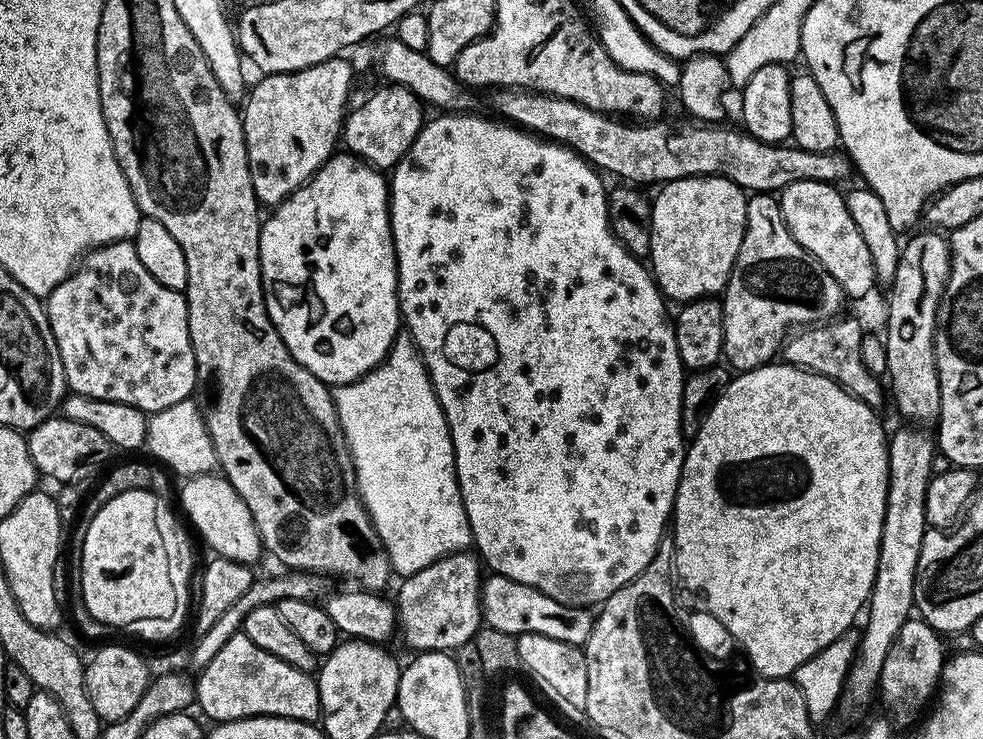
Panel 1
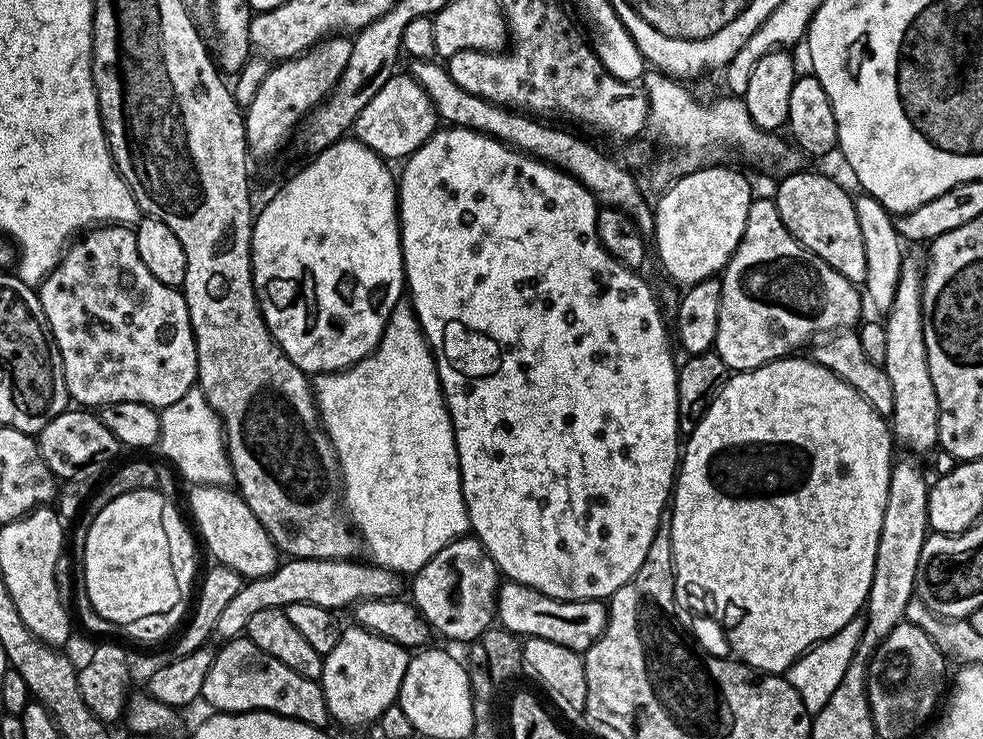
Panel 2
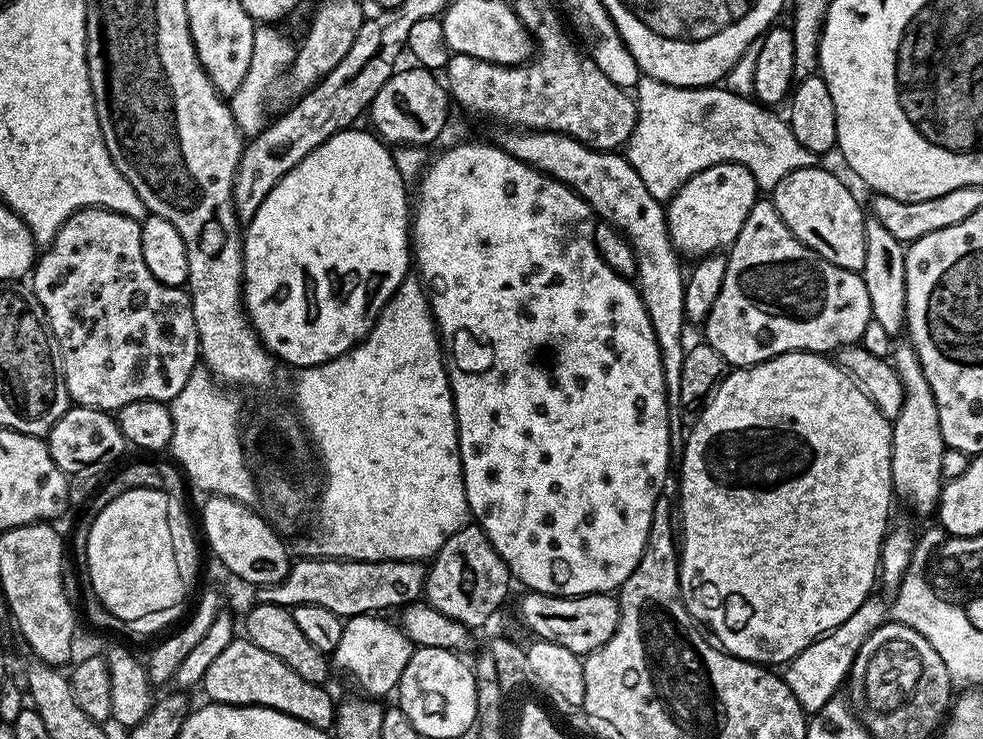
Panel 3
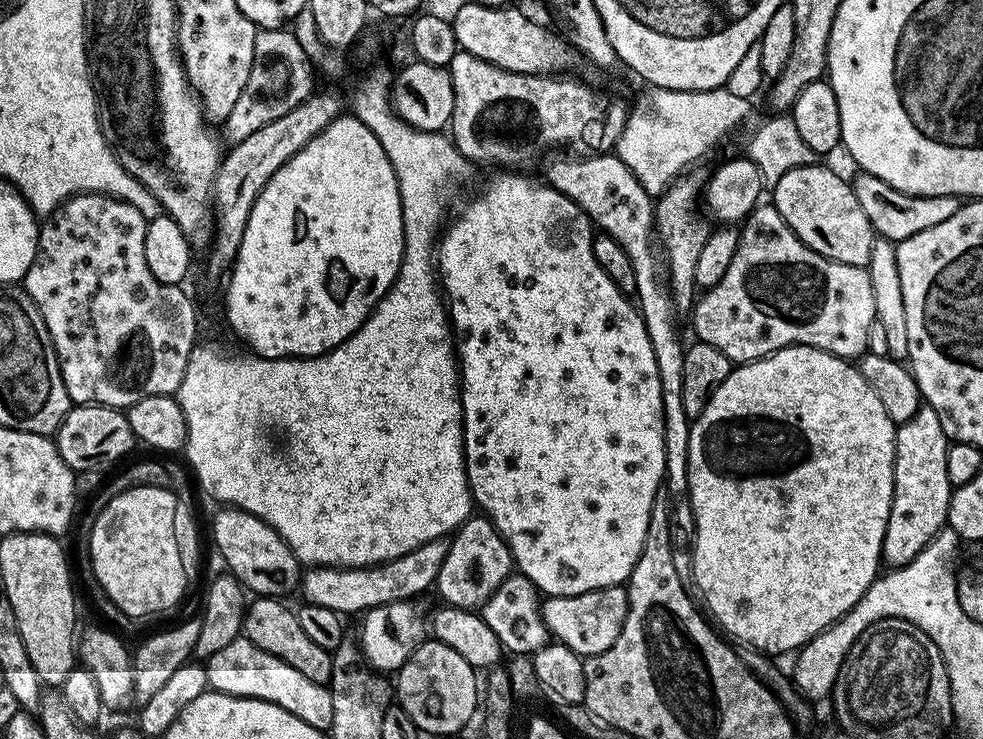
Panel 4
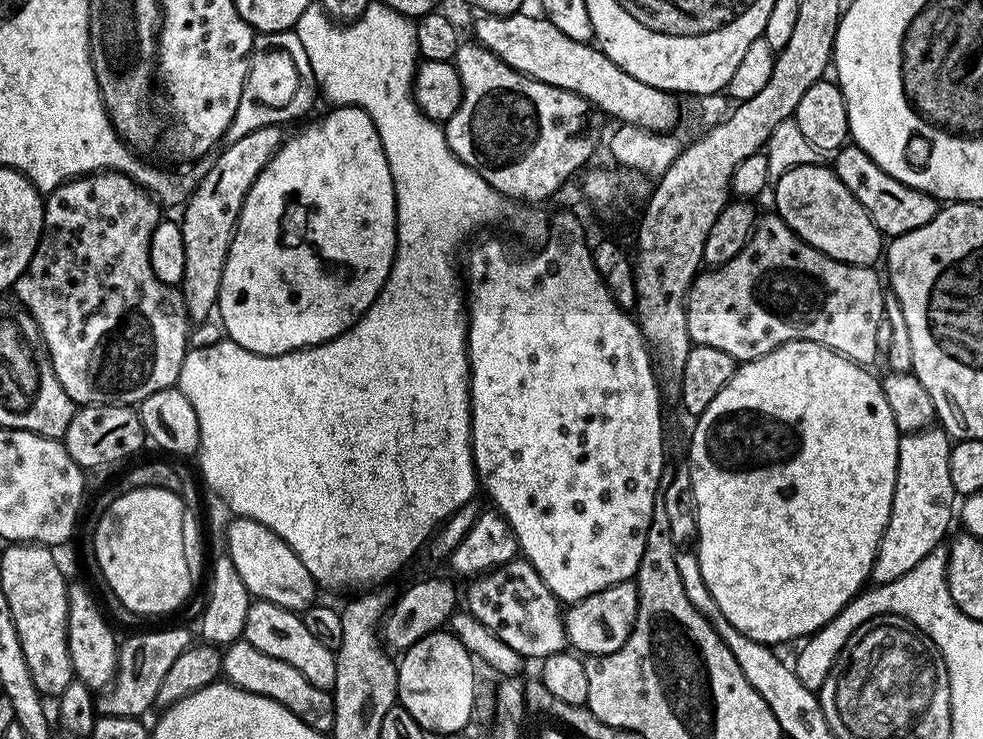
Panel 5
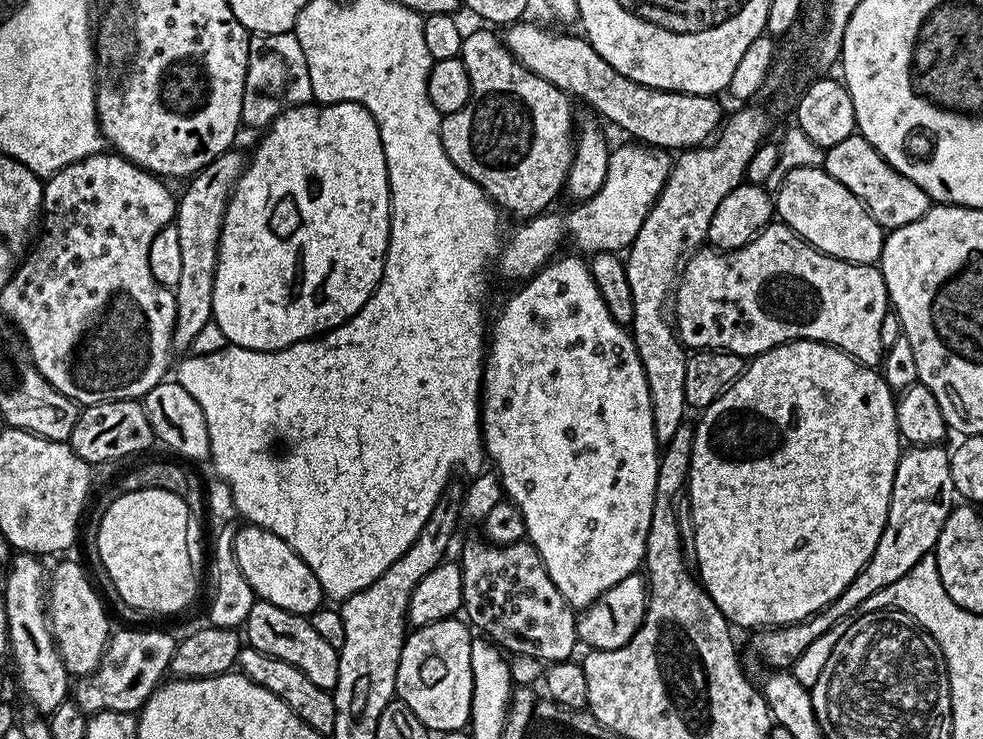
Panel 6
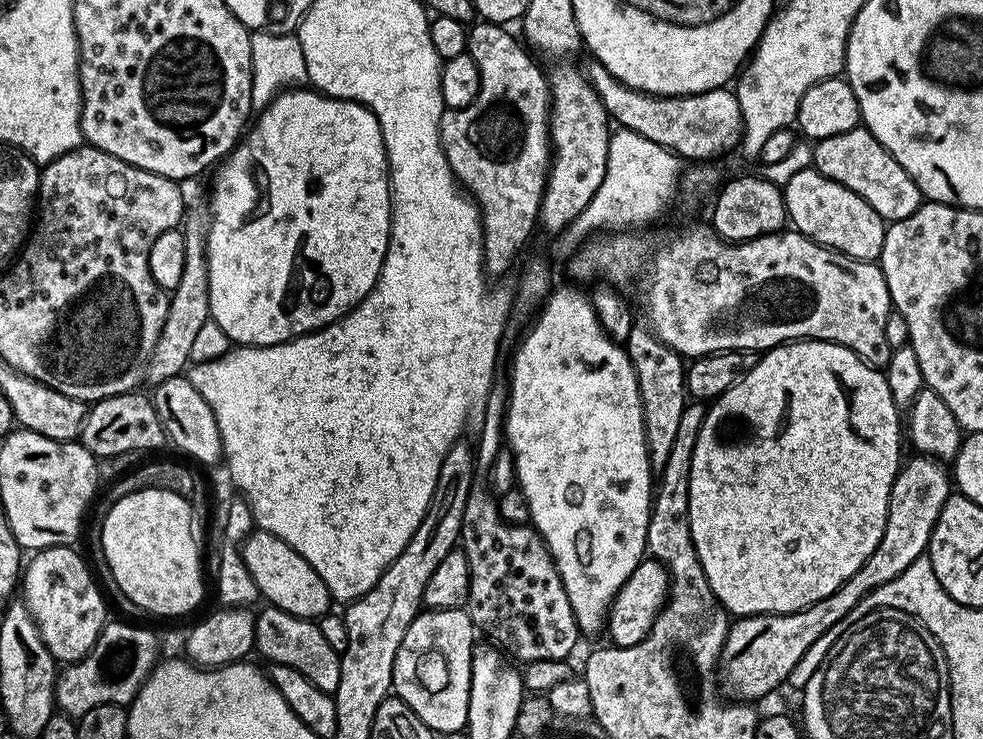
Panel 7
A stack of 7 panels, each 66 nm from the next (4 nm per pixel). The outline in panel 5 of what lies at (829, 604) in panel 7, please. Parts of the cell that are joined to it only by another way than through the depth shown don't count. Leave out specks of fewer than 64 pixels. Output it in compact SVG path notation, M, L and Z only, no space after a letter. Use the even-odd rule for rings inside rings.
M939 426L901 435L890 518L872 564L870 580L873 585L894 582L894 578L910 574L910 570L914 570L914 566L918 566L926 554L945 543L944 535L952 520L954 524L954 505L958 500L954 482L950 482L948 455L951 453L950 437Z

